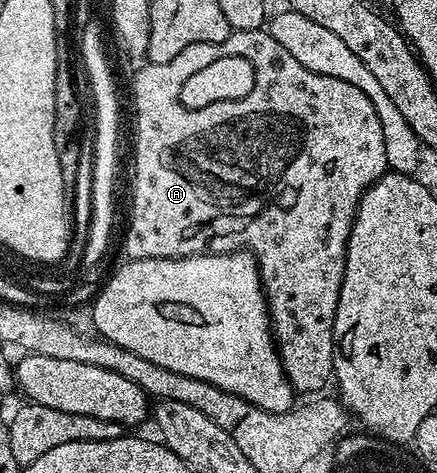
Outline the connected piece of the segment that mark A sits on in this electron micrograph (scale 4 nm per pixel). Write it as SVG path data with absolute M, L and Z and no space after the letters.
M255 28L255 29L254 29L254 30L250 30L250 31L249 31L249 32L237 32L237 31L233 31L233 32L232 32L232 33L231 33L231 34L230 34L230 35L228 35L228 37L227 37L227 38L225 38L225 39L224 39L224 40L223 40L223 41L222 41L222 42L198 42L198 43L197 43L197 44L195 44L195 45L194 45L194 46L186 46L186 50L182 50L182 54L178 54L178 55L177 55L177 56L176 56L176 57L174 57L174 58L170 58L170 62L162 62L162 63L161 63L161 64L150 64L150 63L145 63L145 64L144 64L144 65L143 65L143 67L144 67L144 68L140 68L140 69L138 69L138 70L137 70L137 72L136 72L136 77L134 77L134 78L133 78L133 80L132 80L132 104L133 104L133 106L134 106L134 107L136 107L136 177L134 177L134 178L133 178L133 180L132 180L132 217L130 217L130 218L129 218L129 220L128 220L128 233L126 233L126 234L125 234L125 236L124 236L124 252L125 252L125 254L126 254L126 255L125 255L125 257L127 257L127 259L128 259L128 260L169 260L169 259L170 259L170 258L178 258L178 257L180 257L180 256L199 256L199 255L201 255L201 254L215 254L215 253L218 253L218 252L238 252L238 251L241 251L241 250L247 250L247 251L249 251L249 252L251 252L251 253L252 253L252 255L253 255L253 256L255 256L255 258L256 258L256 268L257 268L257 269L258 269L258 271L259 271L259 272L260 272L260 287L261 287L261 288L263 288L263 289L264 289L264 298L265 298L265 300L267 300L267 301L268 301L268 316L269 316L269 318L270 318L270 319L272 319L272 335L273 335L273 336L275 336L275 337L276 337L276 346L277 346L277 348L279 348L279 349L280 349L280 360L281 360L281 361L282 361L282 362L283 362L283 364L284 364L284 372L285 372L285 373L287 373L287 375L288 375L288 378L289 378L289 380L291 380L291 381L292 381L292 387L293 387L293 389L295 389L295 391L296 391L296 392L297 392L297 393L300 393L300 392L312 392L312 393L308 393L308 394L320 394L320 393L323 393L323 392L324 392L324 391L325 391L325 389L327 389L327 388L324 388L324 387L326 387L326 386L327 386L327 384L328 384L328 380L329 380L329 384L330 384L330 381L331 381L331 380L332 380L332 379L333 379L333 376L334 376L334 373L333 373L333 371L332 371L332 367L333 367L333 366L334 366L334 358L335 358L335 357L336 357L336 353L337 353L337 351L336 351L336 340L335 340L335 339L334 339L334 338L333 338L333 337L332 337L332 335L333 335L333 334L334 334L334 318L335 318L335 317L336 317L336 311L337 311L337 310L338 310L338 298L339 298L339 297L340 297L340 291L341 291L341 290L342 290L342 278L343 278L343 277L344 277L344 271L345 271L345 270L346 270L346 258L347 258L347 257L348 257L348 239L349 239L349 238L350 238L350 234L351 234L351 233L352 233L352 227L353 227L353 226L354 226L354 222L355 222L355 221L356 221L356 211L357 211L357 210L358 210L358 206L359 206L359 205L360 205L360 199L361 199L361 198L362 198L362 194L363 194L363 193L364 193L364 191L365 191L365 190L367 190L367 188L369 188L369 187L370 187L370 186L371 186L371 185L372 185L372 184L375 184L375 183L376 183L376 181L377 181L377 180L379 180L379 179L380 179L380 177L381 177L381 176L383 176L383 175L384 175L384 173L385 173L385 172L387 172L387 171L389 171L389 166L388 166L388 163L387 163L387 162L386 162L386 138L382 138L382 122L381 122L381 121L380 121L380 119L379 119L379 118L378 118L378 110L374 110L374 102L370 102L370 98L366 98L366 94L362 94L362 90L358 90L358 86L350 86L350 82L342 82L342 78L334 78L334 77L333 77L333 76L327 76L327 75L326 75L326 74L318 74L318 73L317 73L317 72L315 72L315 71L314 71L314 70L306 70L306 66L302 66L302 62L298 62L298 58L294 58L294 54L290 54L290 50L286 50L286 46L282 46L282 45L281 45L281 44L280 44L280 43L278 43L278 42L277 42L277 40L275 40L275 38L273 38L273 36L272 36L272 33L271 33L271 31L268 31L268 30L261 30L261 29L259 29L259 28Z

